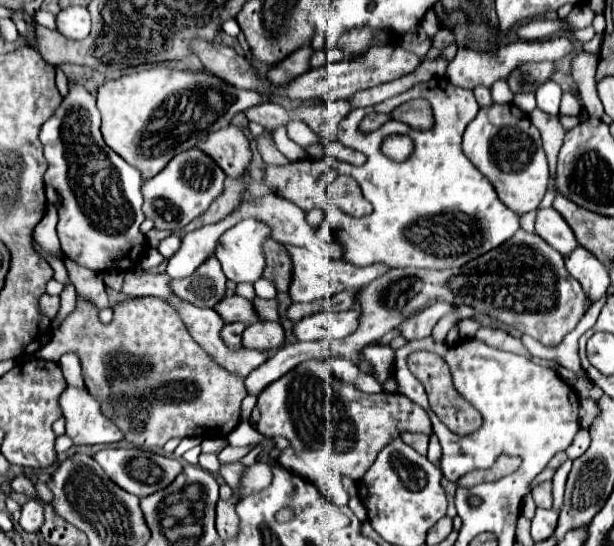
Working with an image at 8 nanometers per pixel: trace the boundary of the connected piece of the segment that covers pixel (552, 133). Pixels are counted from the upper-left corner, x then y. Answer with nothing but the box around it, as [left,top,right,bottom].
[530,109,564,179]

